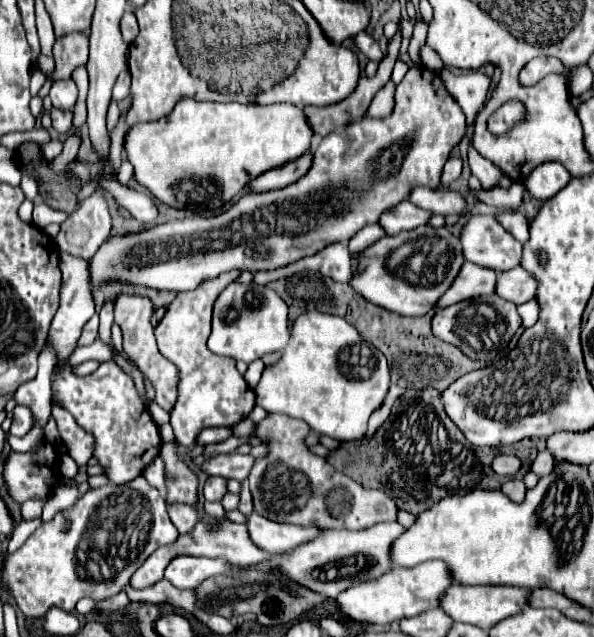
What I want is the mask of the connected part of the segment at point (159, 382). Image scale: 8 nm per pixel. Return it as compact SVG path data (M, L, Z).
M119 296L115 302L115 322L123 330L123 352L137 364L137 368L147 376L147 380L155 388L155 402L165 410L171 412L175 402L177 402L177 384L179 384L179 370L173 362L165 360L161 356L155 336L153 336L153 326L151 326L151 312L153 304L145 296Z

